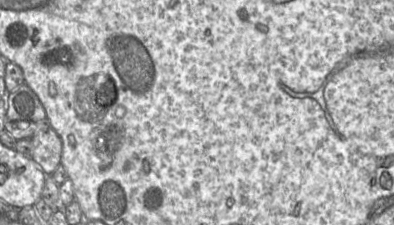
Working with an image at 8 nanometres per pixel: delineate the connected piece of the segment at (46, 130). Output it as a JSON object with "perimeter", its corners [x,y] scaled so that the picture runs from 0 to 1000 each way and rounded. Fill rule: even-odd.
{"perimeter":[[[119,542],[81,604],[79,702],[104,742],[117,778],[155,733],[160,640],[147,591]]]}

